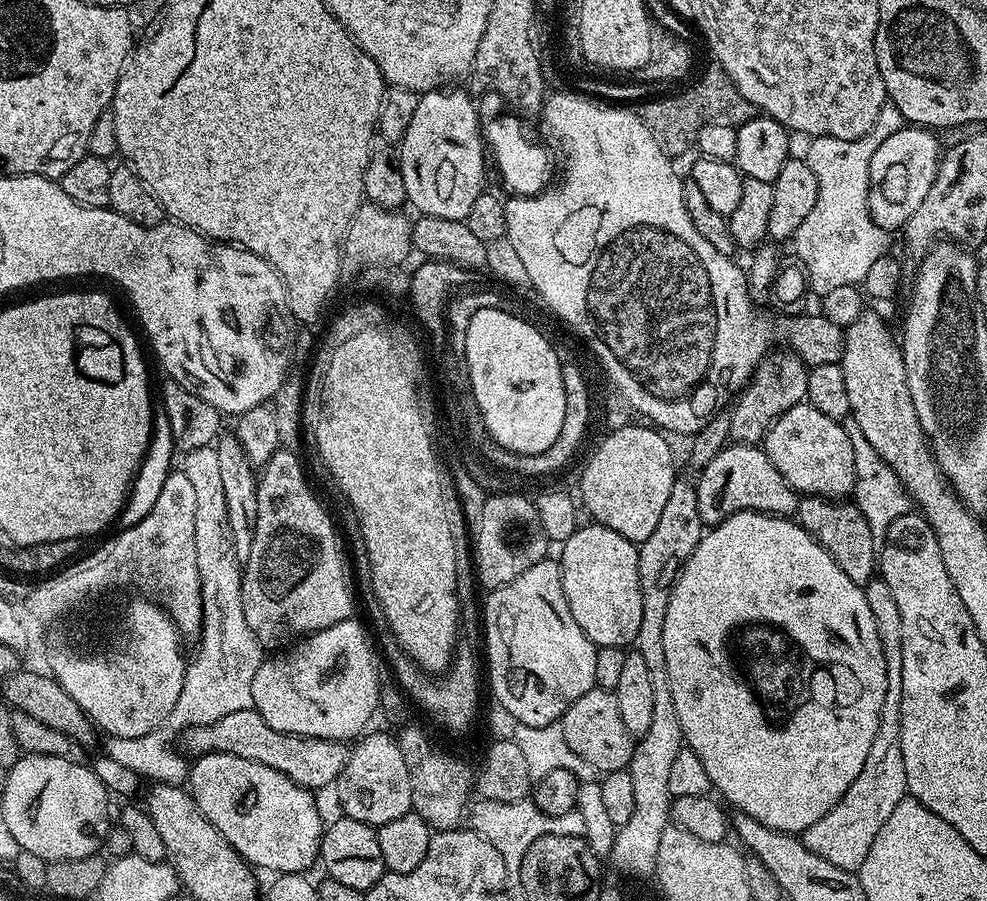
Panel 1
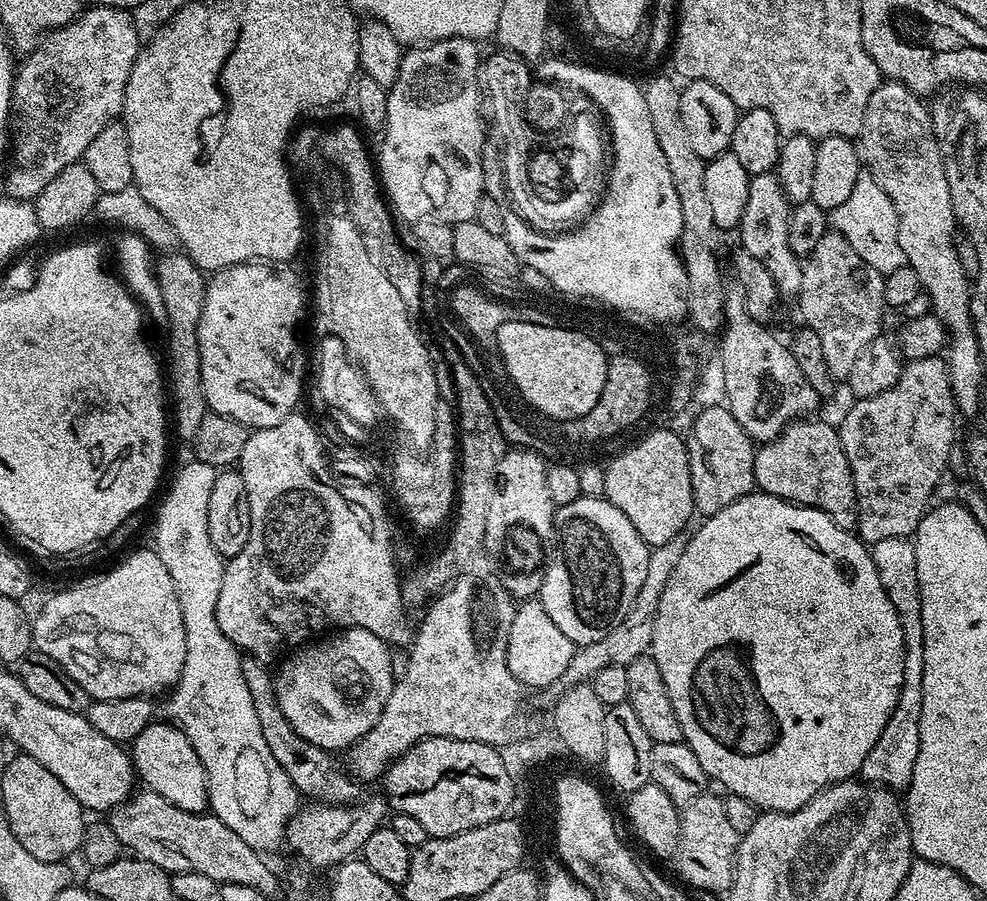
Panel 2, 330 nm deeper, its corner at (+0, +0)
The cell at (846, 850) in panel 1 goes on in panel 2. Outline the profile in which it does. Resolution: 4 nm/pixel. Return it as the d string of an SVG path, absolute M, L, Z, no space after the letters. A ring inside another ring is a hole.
M909 537L882 538L882 542L871 545L872 561L878 570L878 578L882 578L882 586L894 602L894 610L898 614L898 622L902 622L904 635L904 685L900 691L898 702L894 706L894 714L890 714L890 722L886 722L886 730L878 734L878 742L874 742L874 750L866 754L866 762L862 762L859 775L869 784L879 784L882 788L893 790L907 789L910 778L914 774L914 762L918 762L920 735L918 726L922 718L922 650L924 635L922 634L922 610L920 609L920 591L918 590L918 558L914 558L914 543Z

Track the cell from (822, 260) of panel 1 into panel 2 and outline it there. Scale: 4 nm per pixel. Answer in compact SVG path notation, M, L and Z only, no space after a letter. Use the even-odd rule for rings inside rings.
M861 174L858 182L854 182L854 190L850 193L850 198L846 198L840 206L830 212L831 227L874 270L881 274L887 274L905 267L906 261L902 254L902 246L898 246L898 218L890 198L886 198L886 190L878 186L878 182L870 174Z

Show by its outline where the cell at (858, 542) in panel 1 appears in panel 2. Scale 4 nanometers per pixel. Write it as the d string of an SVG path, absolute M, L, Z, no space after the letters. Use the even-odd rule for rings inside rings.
M801 418L795 424L788 425L776 437L761 443L756 448L754 458L754 478L756 488L768 496L776 496L780 500L788 500L792 504L801 504L804 508L817 508L829 516L834 523L849 530L856 526L856 491L854 478L850 474L850 462L846 462L846 454L842 450L839 431L832 428L824 420Z

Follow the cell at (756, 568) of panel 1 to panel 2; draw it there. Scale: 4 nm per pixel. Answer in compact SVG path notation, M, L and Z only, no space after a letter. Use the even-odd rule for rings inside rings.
M759 490L753 491L740 500L735 500L730 506L718 510L718 514L707 517L704 525L688 536L686 550L682 550L682 558L678 558L678 566L674 566L674 574L670 574L670 582L666 582L666 590L662 590L662 602L658 602L658 618L654 618L654 634L650 655L654 662L658 662L658 670L662 670L662 682L666 682L666 690L670 694L670 702L674 706L674 714L678 714L678 722L682 726L683 743L698 754L698 762L702 762L702 770L713 781L716 780L733 796L746 798L758 810L765 812L793 812L806 802L810 802L816 795L830 784L840 784L843 780L853 779L859 773L862 762L866 762L866 754L874 750L874 742L878 742L878 734L886 730L886 722L890 722L890 714L894 714L894 706L900 697L904 685L904 635L902 622L898 622L898 614L894 610L894 602L886 594L882 586L882 578L878 578L878 570L872 561L869 545L860 539L855 531L838 526L822 510L817 508L804 508L801 504L792 504L788 500L780 500L776 496L768 496Z

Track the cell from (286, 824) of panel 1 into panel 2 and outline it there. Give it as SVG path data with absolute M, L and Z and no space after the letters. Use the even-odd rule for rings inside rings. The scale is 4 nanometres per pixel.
M167 722L148 724L146 730L132 740L130 755L136 775L147 791L162 794L166 802L174 802L174 806L187 812L204 812L208 808L204 767L198 754L194 754L194 746L190 746L190 738L186 738L182 730Z

